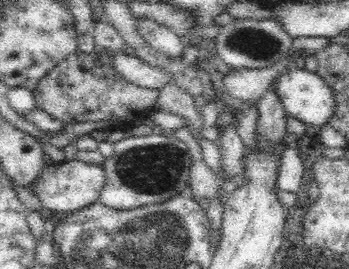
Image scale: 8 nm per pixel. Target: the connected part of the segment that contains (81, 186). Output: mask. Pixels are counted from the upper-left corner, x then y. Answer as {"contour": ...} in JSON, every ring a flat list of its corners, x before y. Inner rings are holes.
{"contour":[[67,159,60,163,47,162,41,174,33,181,31,192,42,202,43,208,65,214,98,201,104,184,105,173,101,165]]}

